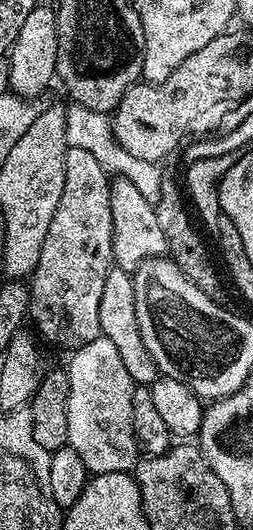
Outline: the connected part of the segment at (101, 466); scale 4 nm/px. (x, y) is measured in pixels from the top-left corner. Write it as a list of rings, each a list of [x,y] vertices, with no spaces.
[[[102,334],[86,343],[85,346],[74,349],[70,356],[72,358],[65,370],[69,378],[69,401],[66,406],[69,425],[68,447],[77,452],[82,464],[92,475],[130,473],[139,460],[139,447],[132,424],[133,394],[137,387],[135,380],[131,379],[129,372],[125,369],[124,360],[117,346]]]

